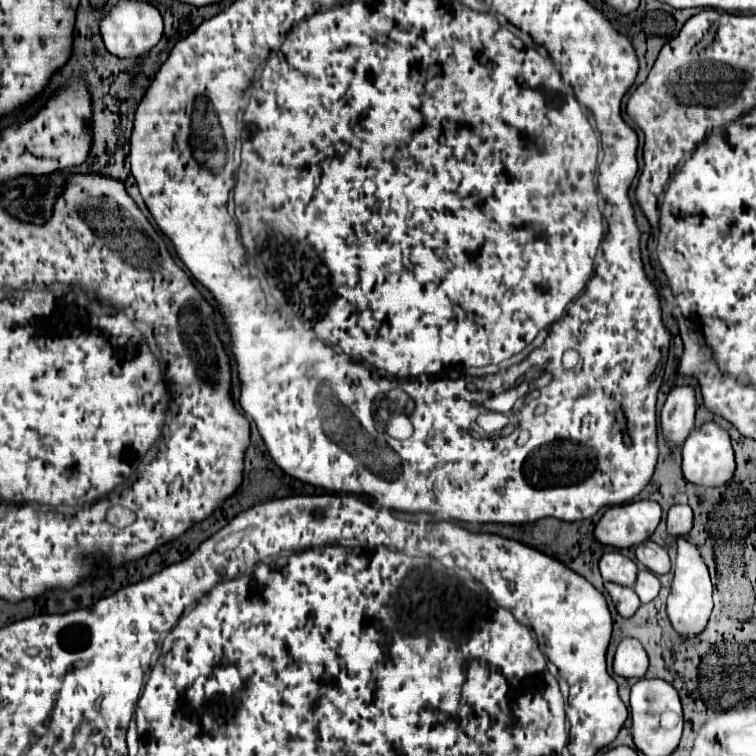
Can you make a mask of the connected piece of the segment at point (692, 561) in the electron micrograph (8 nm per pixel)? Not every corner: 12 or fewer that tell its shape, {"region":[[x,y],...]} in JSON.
{"region":[[678,540],[668,618],[682,640],[702,634],[712,582],[696,546]]}

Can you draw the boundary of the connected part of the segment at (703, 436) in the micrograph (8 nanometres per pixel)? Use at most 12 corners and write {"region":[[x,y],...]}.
{"region":[[714,422],[682,446],[684,478],[724,486],[736,470],[730,436]]}

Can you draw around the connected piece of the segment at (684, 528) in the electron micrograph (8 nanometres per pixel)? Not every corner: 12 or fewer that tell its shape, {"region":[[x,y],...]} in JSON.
{"region":[[676,504],[668,512],[668,534],[692,530],[692,508]]}

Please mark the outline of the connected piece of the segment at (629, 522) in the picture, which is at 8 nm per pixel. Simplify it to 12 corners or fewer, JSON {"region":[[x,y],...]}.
{"region":[[652,500],[608,508],[594,526],[606,546],[652,536],[662,508]]}

